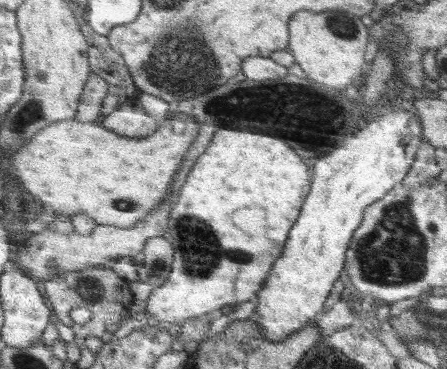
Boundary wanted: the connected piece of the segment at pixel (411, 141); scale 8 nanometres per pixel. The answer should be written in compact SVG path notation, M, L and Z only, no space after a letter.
M398 108L384 115L371 116L371 119L360 125L357 132L345 137L341 145L327 152L325 157L321 156L313 161L314 183L311 193L305 198L299 217L290 229L282 254L275 261L269 277L265 279L265 285L255 298L255 313L259 316L258 323L262 325L263 336L267 340L287 340L298 330L309 326L309 321L323 309L323 301L329 297L333 283L343 271L343 263L346 263L345 251L349 249L354 231L362 225L366 209L401 183L411 169L422 142L423 127L417 111L414 108Z

